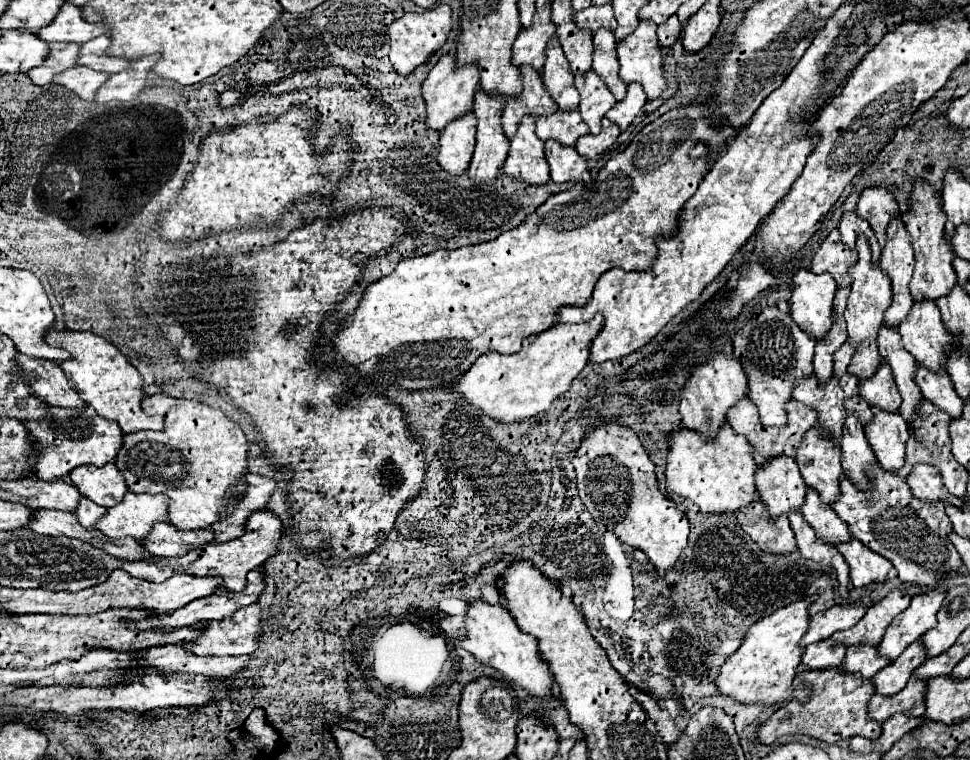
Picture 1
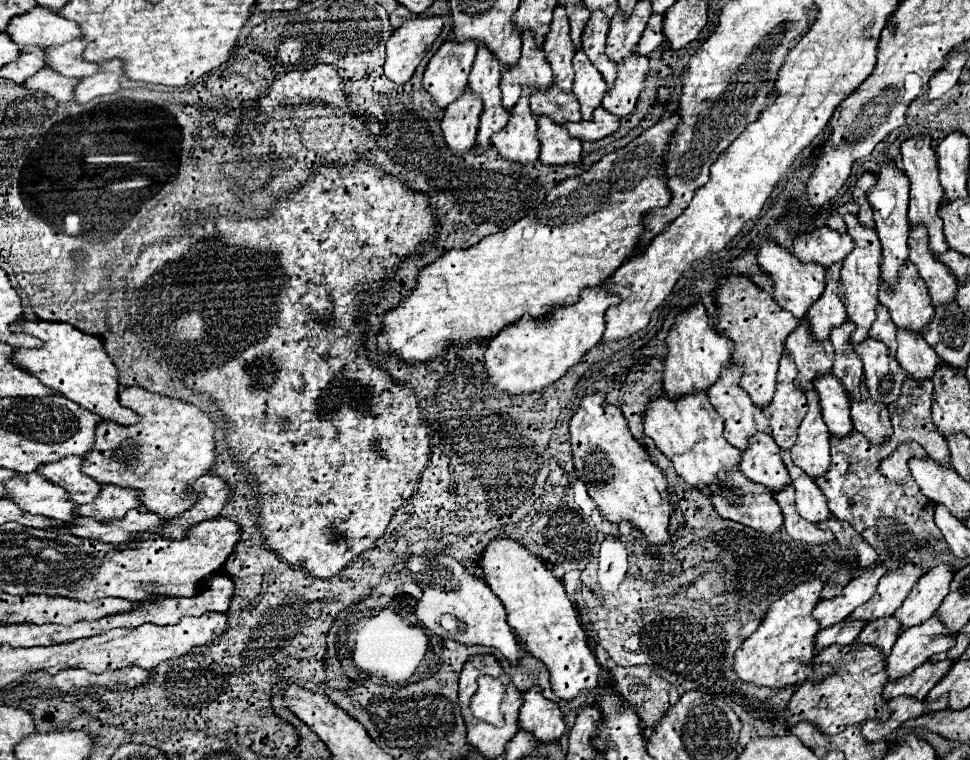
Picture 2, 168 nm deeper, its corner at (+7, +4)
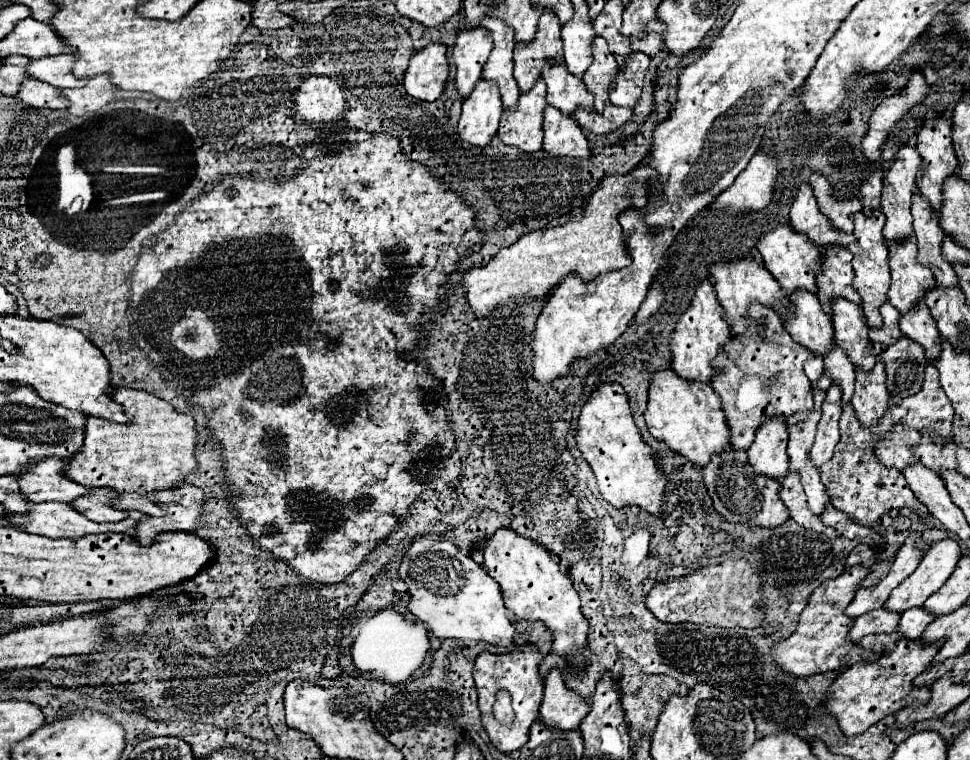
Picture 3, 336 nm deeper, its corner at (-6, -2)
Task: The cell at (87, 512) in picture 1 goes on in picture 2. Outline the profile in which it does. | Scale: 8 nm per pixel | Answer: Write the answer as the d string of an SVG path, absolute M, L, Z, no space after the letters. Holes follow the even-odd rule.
M33 472L23 474L23 480L9 480L7 490L11 492L11 500L29 514L43 514L63 522L71 522L77 516L77 504L65 498L61 486L51 484L41 474Z

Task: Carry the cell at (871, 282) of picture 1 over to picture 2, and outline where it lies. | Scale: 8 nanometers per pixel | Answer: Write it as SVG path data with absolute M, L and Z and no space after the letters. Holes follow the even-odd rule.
M849 214L845 218L847 232L853 238L853 252L843 260L841 268L841 280L839 280L839 298L847 308L849 320L857 326L857 330L851 336L851 344L859 344L869 338L869 328L875 322L875 308L879 304L879 288L881 288L881 244L875 230L863 228L857 220L857 216Z

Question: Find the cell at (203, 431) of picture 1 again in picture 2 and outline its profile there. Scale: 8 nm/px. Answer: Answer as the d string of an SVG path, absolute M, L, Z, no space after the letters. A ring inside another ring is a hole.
M139 386L123 388L119 394L123 406L141 414L141 422L133 426L101 422L95 432L95 452L85 456L83 472L95 476L99 484L141 490L141 500L147 510L167 520L177 518L199 500L199 492L193 490L193 484L197 478L209 474L217 462L217 422L189 402L155 394Z

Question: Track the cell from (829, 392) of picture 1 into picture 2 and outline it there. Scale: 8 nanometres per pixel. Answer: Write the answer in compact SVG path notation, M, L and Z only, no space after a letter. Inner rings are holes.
M801 322L801 326L795 332L791 332L785 348L797 364L799 374L795 378L795 386L801 392L807 392L819 374L831 372L833 366L831 342L827 340L827 344L811 344L811 340L807 340L807 322Z

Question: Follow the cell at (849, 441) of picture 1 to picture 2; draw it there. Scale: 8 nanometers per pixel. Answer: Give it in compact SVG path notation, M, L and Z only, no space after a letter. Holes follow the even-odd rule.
M819 376L815 380L815 390L821 398L823 408L823 420L835 438L845 438L853 432L853 420L851 420L851 406L849 396L843 392L843 386L831 376Z

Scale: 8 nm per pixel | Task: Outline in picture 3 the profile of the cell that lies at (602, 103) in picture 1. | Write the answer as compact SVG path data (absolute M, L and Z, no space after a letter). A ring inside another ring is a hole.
M596 36L594 42L592 42L592 58L594 60L592 60L590 68L584 74L584 84L594 94L594 108L600 112L600 110L604 110L604 102L606 102L608 90L610 90L610 82L616 76L618 64L616 64L614 56L610 54L608 44L600 36Z

